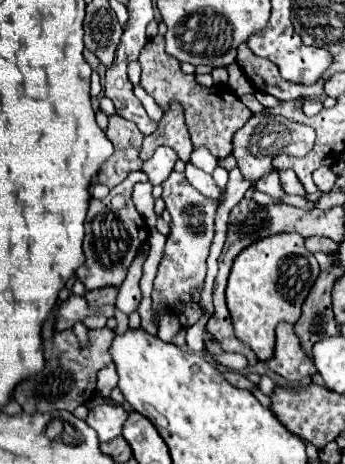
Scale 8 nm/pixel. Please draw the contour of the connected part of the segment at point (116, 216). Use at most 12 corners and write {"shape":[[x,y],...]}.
{"shape":[[132,172],[86,216],[86,290],[120,286],[148,226]]}

